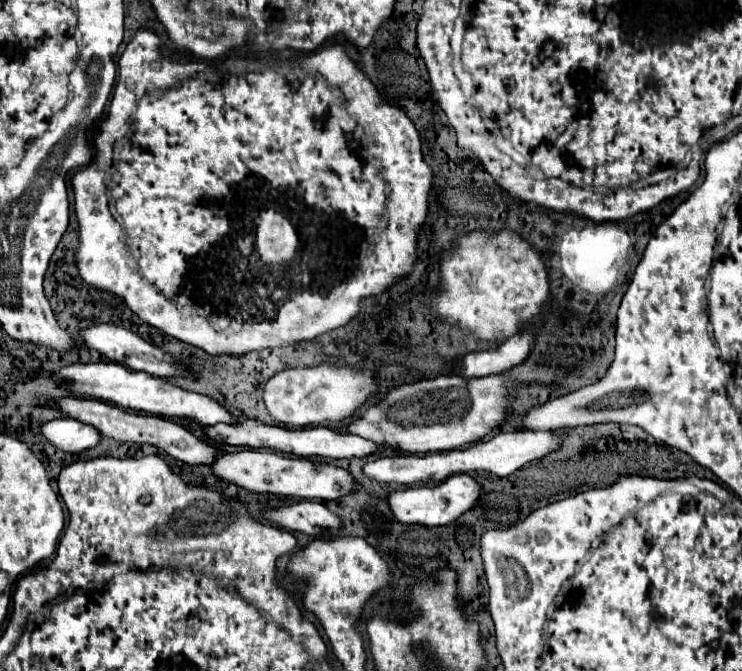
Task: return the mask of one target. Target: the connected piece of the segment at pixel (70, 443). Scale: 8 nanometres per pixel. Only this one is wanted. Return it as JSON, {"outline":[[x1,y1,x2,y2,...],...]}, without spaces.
{"outline":[[63,417,63,419,53,419,43,423,41,437,61,451,81,453,89,447,95,447,101,435,91,425]]}

